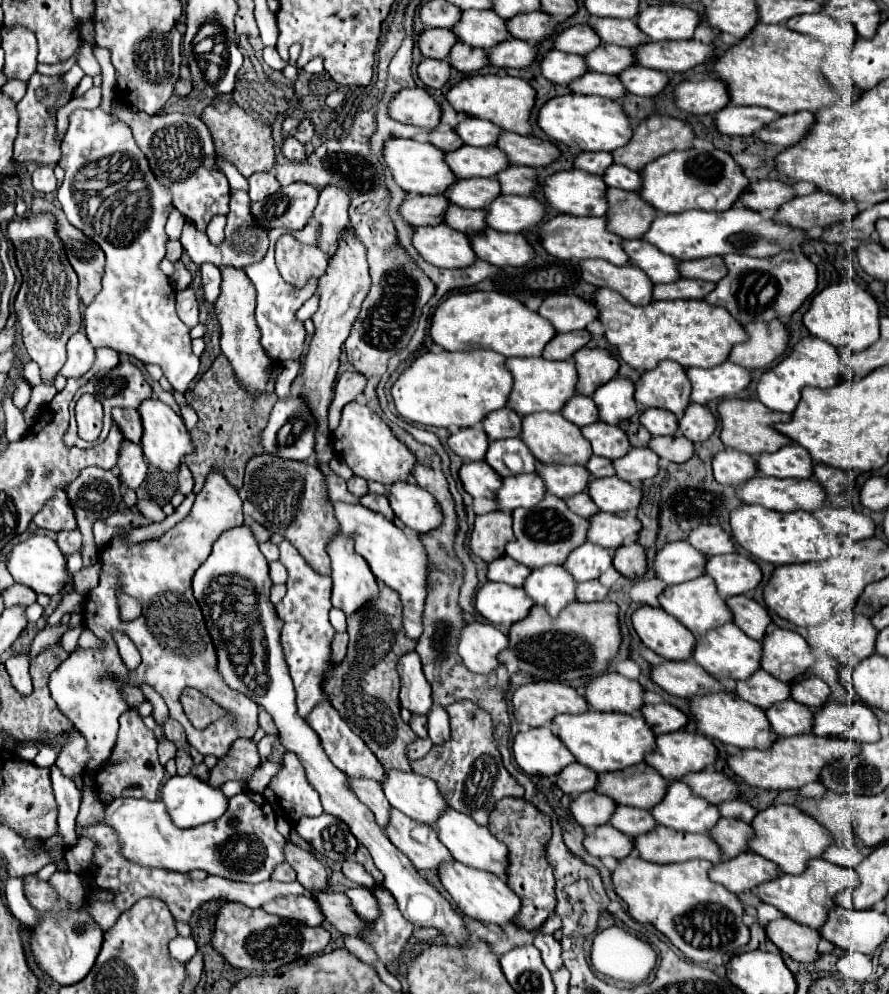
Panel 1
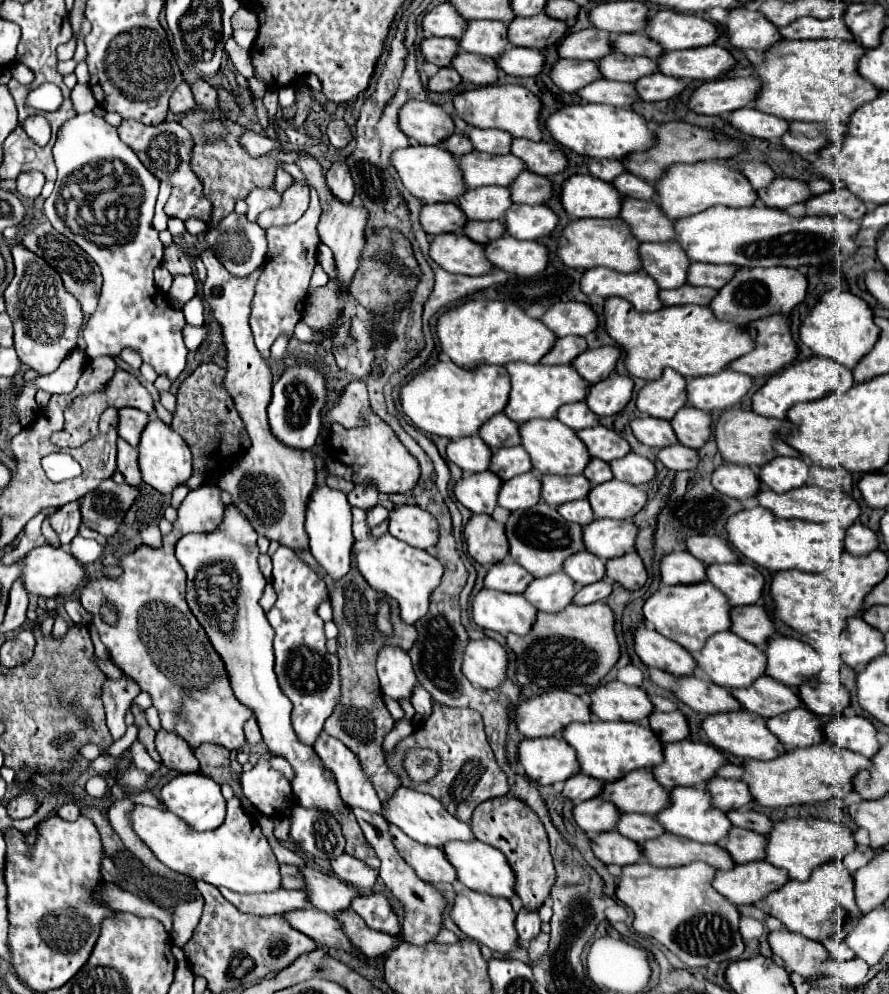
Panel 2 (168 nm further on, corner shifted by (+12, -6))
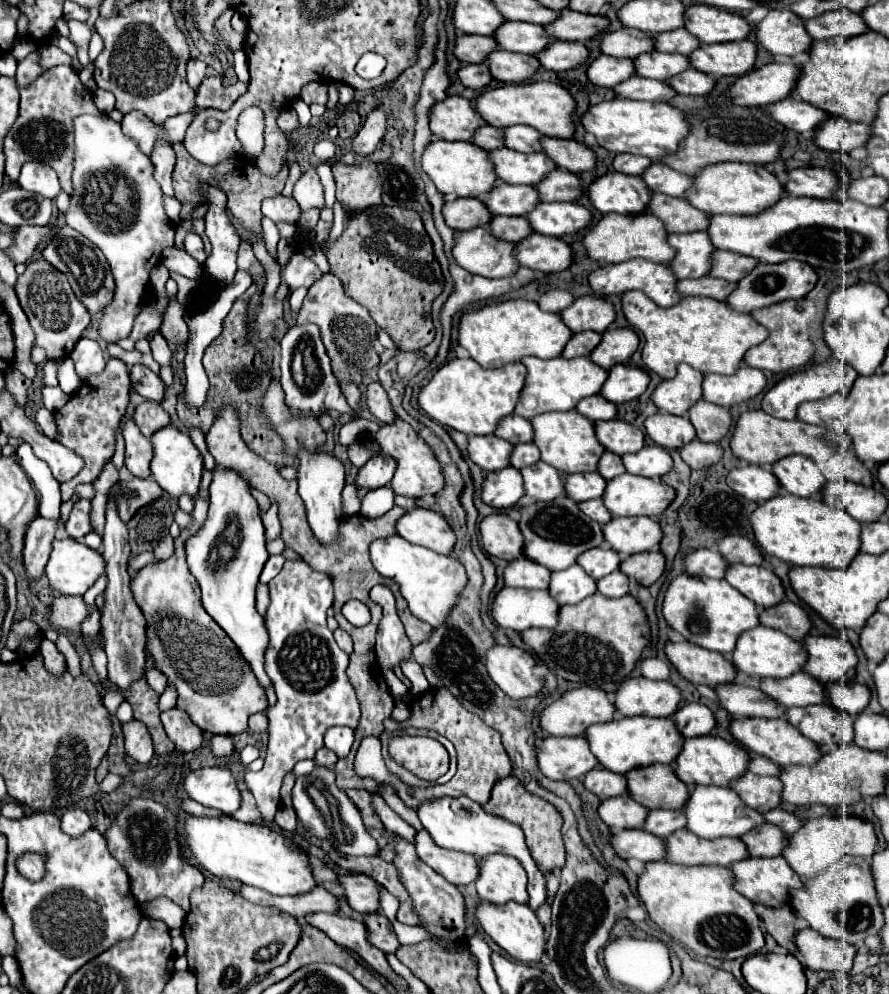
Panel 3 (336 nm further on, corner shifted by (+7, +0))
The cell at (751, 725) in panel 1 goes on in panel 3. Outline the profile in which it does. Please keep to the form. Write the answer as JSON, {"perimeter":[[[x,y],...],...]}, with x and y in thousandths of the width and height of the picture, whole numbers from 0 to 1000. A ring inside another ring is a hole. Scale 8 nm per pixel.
{"perimeter":[[[837,721],[826,723],[821,727],[823,741],[841,756],[848,756],[853,760],[859,760],[868,766],[873,766],[877,772],[884,770],[913,770],[922,764],[922,756],[916,747],[911,747],[907,741],[900,739],[898,733],[893,733],[884,723],[859,723],[859,721]]]}

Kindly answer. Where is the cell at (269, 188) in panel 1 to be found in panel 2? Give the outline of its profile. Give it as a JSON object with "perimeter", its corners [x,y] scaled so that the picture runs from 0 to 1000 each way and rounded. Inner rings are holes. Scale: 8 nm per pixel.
{"perimeter":[[[289,190],[289,192],[282,192],[280,200],[276,200],[276,202],[278,202],[278,208],[280,208],[278,220],[289,222],[294,212],[312,208],[316,204],[316,196],[309,190]]]}

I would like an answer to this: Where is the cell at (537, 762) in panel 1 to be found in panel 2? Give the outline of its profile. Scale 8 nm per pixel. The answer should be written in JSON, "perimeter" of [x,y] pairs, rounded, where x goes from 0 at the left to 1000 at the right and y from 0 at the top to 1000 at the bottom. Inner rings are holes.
{"perimeter":[[[627,741],[591,743],[584,747],[584,768],[591,780],[606,790],[622,790],[638,786],[640,782],[654,778],[649,758],[640,747]]]}

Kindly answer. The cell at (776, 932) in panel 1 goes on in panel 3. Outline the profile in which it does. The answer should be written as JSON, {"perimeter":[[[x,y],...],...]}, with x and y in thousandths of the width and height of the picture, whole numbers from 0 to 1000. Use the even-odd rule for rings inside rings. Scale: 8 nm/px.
{"perimeter":[[[907,933],[895,939],[898,959],[904,963],[904,971],[916,977],[949,977],[956,979],[963,955],[943,945],[929,945],[916,935]]]}

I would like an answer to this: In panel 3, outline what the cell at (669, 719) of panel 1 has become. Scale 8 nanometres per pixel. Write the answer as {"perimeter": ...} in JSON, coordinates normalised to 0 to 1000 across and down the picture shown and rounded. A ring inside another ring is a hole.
{"perimeter":[[[772,707],[756,719],[756,723],[769,741],[796,739],[805,729],[801,715],[787,707]]]}

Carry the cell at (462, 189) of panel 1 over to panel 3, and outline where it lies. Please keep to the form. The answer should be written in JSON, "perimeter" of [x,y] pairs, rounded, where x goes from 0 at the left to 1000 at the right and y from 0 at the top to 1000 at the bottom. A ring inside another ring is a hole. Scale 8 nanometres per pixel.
{"perimeter":[[[560,184],[556,190],[542,198],[544,206],[553,216],[592,216],[607,204],[605,194],[596,186],[569,186]]]}

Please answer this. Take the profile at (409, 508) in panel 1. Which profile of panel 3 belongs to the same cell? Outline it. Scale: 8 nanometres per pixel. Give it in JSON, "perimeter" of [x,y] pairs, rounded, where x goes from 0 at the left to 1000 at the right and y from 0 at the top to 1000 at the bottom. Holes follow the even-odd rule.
{"perimeter":[[[475,510],[461,512],[445,524],[445,534],[457,544],[497,558],[506,558],[511,550],[511,534],[493,514]]]}

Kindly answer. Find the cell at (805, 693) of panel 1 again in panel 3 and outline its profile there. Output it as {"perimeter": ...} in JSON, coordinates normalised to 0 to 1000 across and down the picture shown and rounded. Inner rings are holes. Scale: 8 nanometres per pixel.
{"perimeter":[[[954,685],[954,687],[934,687],[929,691],[931,695],[931,705],[952,715],[956,721],[961,721],[963,717],[967,717],[970,713],[974,713],[976,705],[979,705],[979,693],[974,689],[967,689],[965,685]]]}

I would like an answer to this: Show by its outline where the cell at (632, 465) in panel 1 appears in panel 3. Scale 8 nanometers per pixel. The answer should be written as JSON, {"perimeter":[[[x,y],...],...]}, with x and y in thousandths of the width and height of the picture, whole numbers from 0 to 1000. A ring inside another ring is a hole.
{"perimeter":[[[724,448],[715,456],[700,458],[700,466],[706,476],[724,478],[724,480],[745,480],[756,470],[754,458],[749,456],[747,450],[740,450],[740,448],[736,448],[736,450]]]}

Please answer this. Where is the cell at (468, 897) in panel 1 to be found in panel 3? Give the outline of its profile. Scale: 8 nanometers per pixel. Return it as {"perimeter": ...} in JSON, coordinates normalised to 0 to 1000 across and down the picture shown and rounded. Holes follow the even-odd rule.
{"perimeter":[[[540,906],[540,910],[533,916],[533,923],[542,937],[553,943],[556,949],[560,949],[576,965],[585,969],[603,969],[607,967],[612,959],[612,935],[603,925],[603,919],[594,910],[583,910],[576,906],[574,910],[547,910],[547,906]]]}

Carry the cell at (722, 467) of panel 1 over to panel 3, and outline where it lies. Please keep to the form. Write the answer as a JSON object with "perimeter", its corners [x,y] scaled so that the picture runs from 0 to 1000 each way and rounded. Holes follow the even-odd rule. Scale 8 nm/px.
{"perimeter":[[[853,468],[826,470],[817,478],[817,486],[828,496],[835,496],[835,500],[850,504],[850,506],[857,506],[857,504],[871,500],[875,490],[877,490],[875,482],[866,474],[859,474]]]}

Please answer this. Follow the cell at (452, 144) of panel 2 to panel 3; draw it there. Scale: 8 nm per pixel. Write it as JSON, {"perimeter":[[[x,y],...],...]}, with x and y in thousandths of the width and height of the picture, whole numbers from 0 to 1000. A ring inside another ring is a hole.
{"perimeter":[[[544,126],[544,128],[538,128],[535,134],[531,136],[531,144],[540,150],[560,150],[565,148],[565,132],[558,130],[558,128],[551,128],[551,126]]]}

